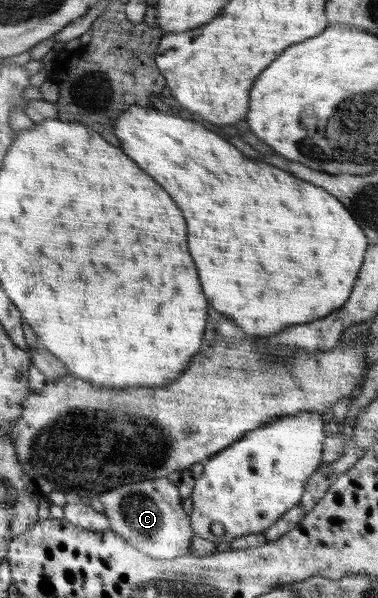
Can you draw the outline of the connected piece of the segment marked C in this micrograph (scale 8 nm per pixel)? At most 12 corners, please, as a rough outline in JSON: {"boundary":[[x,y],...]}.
{"boundary":[[197,462],[100,493],[110,530],[150,558],[192,554]]}

